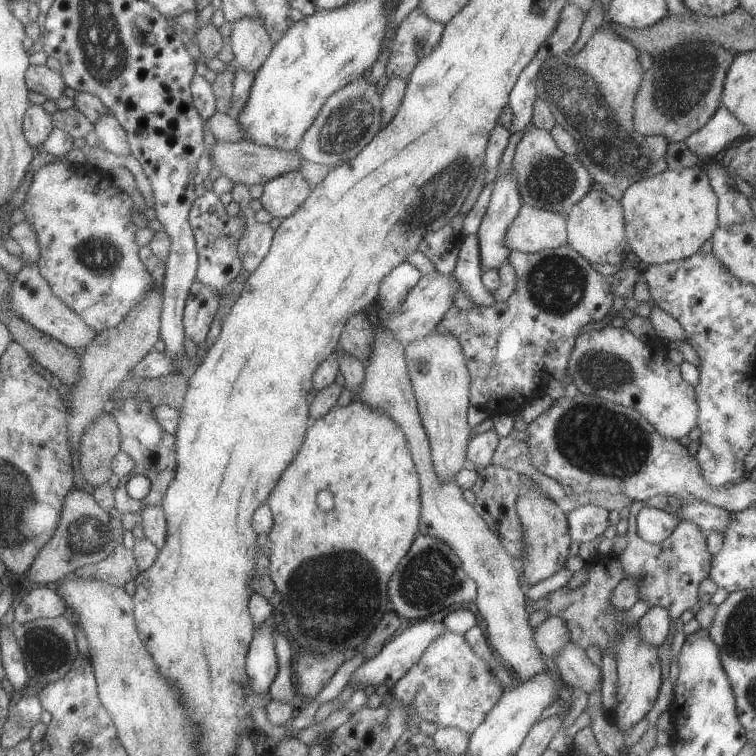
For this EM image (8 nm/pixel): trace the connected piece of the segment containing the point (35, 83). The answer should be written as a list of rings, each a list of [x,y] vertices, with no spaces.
[[[32,65],[27,72],[27,81],[31,92],[47,94],[54,100],[60,100],[68,87],[62,72],[47,65]]]

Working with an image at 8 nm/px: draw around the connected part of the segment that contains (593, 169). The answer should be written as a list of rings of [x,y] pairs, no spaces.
[[[605,22],[589,38],[584,49],[571,56],[562,53],[550,57],[540,69],[537,96],[543,98],[554,113],[558,126],[577,142],[577,157],[594,176],[595,186],[604,189],[612,198],[621,201],[625,190],[635,182],[649,179],[668,169],[666,148],[669,142],[662,135],[641,135],[634,124],[634,99],[640,90],[644,69],[638,60],[639,52],[621,39]]]

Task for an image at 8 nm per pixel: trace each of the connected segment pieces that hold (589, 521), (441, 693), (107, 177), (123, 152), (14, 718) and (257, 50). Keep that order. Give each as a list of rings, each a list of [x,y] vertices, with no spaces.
[[[580,505],[567,514],[569,535],[576,542],[599,541],[602,533],[609,526],[609,512],[602,507],[594,505]]]
[[[449,631],[440,637],[426,652],[419,662],[396,686],[392,696],[398,699],[415,721],[430,721],[440,728],[457,726],[466,734],[474,733],[496,703],[507,690],[495,679],[493,670],[480,655],[476,653],[465,635]]]
[[[61,159],[36,171],[25,202],[27,220],[35,225],[39,234],[41,259],[38,263],[42,274],[53,286],[53,291],[68,306],[81,314],[99,334],[102,331],[116,329],[135,306],[141,304],[149,295],[157,275],[150,272],[140,258],[141,246],[136,236],[139,226],[135,220],[137,209],[134,206],[134,198],[126,190],[116,188],[109,171],[89,163],[75,165]]]
[[[110,112],[97,122],[97,133],[102,137],[103,144],[110,152],[120,156],[128,156],[133,153],[129,134],[122,126],[116,114]]]
[[[26,694],[18,698],[19,703],[11,709],[11,717],[5,724],[4,746],[8,751],[31,738],[33,728],[42,723],[45,706],[39,694]]]
[[[250,15],[233,23],[230,36],[235,62],[251,73],[257,73],[266,64],[276,45],[265,20]]]

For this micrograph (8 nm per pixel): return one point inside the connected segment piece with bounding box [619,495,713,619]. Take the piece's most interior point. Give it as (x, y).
(669, 572)

